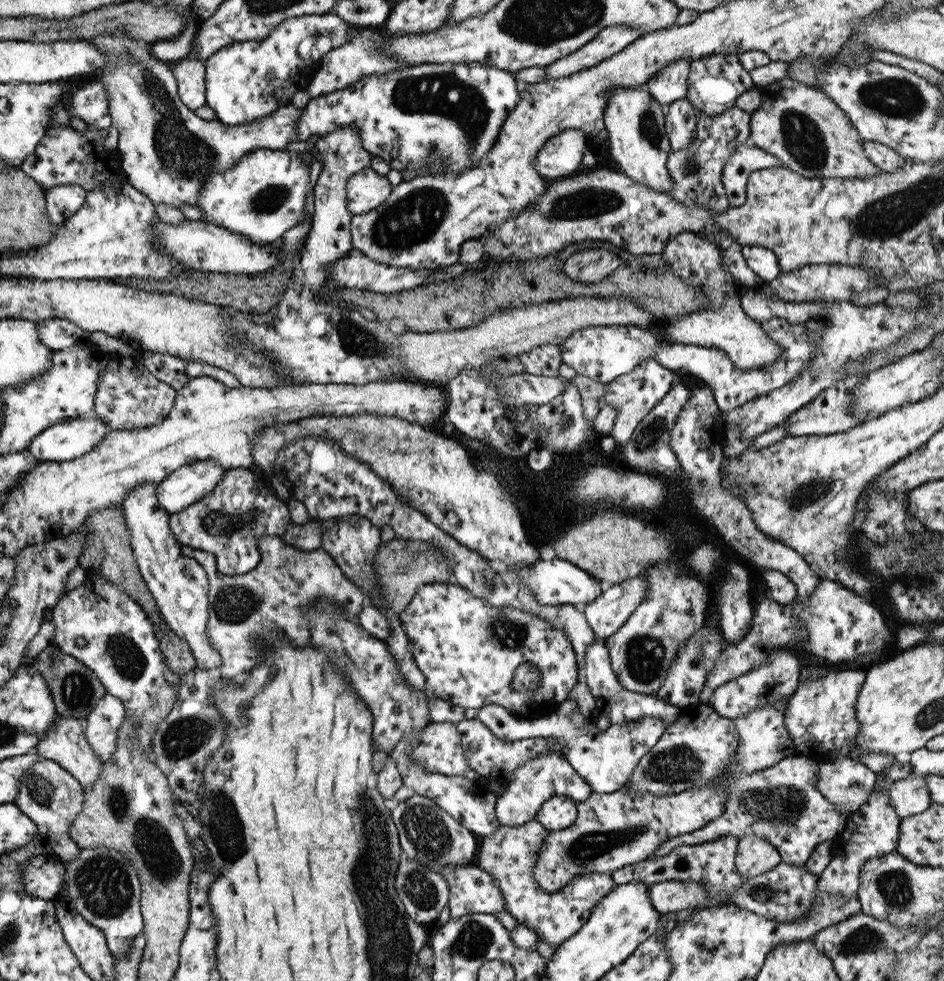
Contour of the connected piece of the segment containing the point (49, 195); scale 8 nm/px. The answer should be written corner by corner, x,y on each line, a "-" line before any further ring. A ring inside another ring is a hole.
64,184
45,191
50,220
57,226
70,218
85,201
87,190
76,184

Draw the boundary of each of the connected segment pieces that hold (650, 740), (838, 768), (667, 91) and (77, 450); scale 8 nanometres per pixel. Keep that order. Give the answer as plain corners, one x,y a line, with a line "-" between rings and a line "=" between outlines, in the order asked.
573,699
564,701
554,713
539,719
518,716
498,705
479,708
477,719
501,740
512,742
532,737
556,739
563,746
562,755
595,793
612,793
626,784
640,759
668,728
663,720
647,716
640,722
611,724
606,730
600,731
595,725
596,719
592,716
584,717
578,709
578,703
=
835,754
828,762
819,763
817,787
835,808
851,814
869,799
877,777
864,763
=
679,58
656,71
646,83
648,92
664,108
667,108
672,101
687,98
690,63
687,58
=
92,414
65,419
38,434
28,450
40,462
66,462
96,448
109,432
110,429

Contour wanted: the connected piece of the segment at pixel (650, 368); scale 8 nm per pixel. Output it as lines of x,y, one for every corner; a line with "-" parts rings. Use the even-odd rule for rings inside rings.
648,358
638,363
638,366
634,367
632,372
624,374
607,384
603,402
614,406
618,410
616,421
609,436
614,437
618,445
625,445
626,442
630,442
634,430
646,418
645,416
672,390
674,387
674,373
661,366
656,360

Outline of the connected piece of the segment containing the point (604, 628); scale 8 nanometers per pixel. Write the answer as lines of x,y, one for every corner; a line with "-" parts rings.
638,575
612,585
592,602
580,607
596,638
604,640
636,610
647,589
647,580

